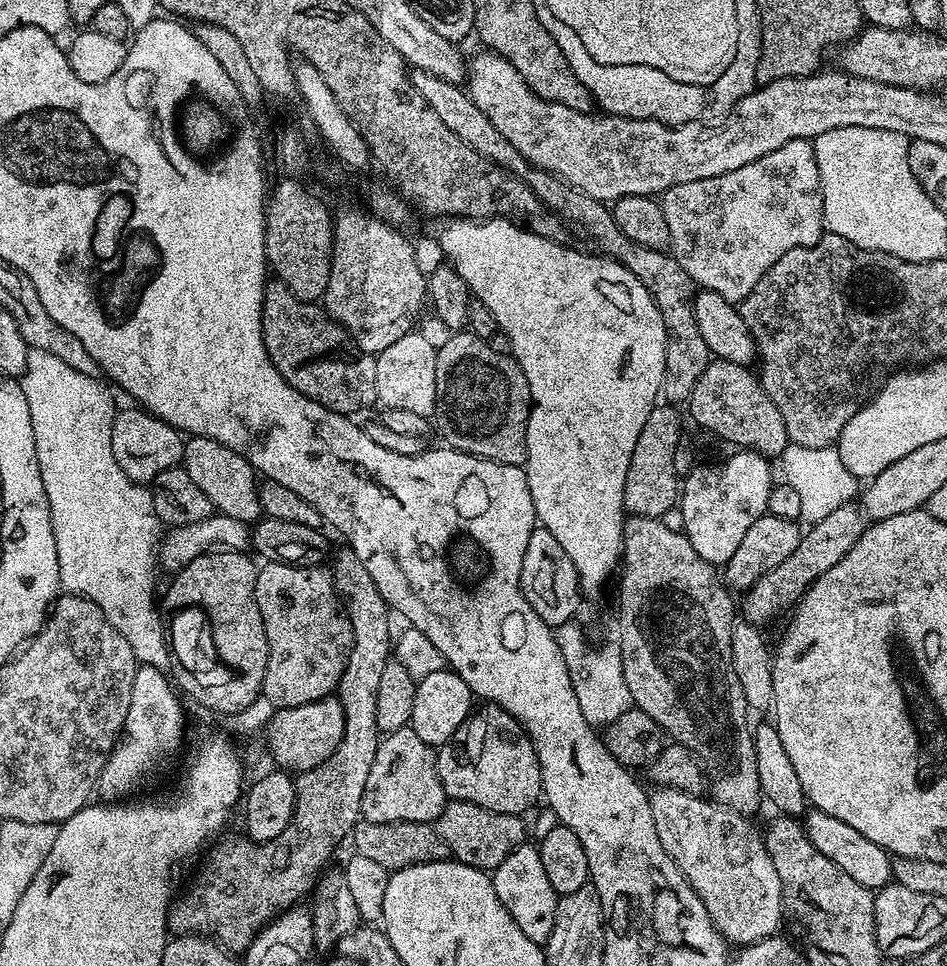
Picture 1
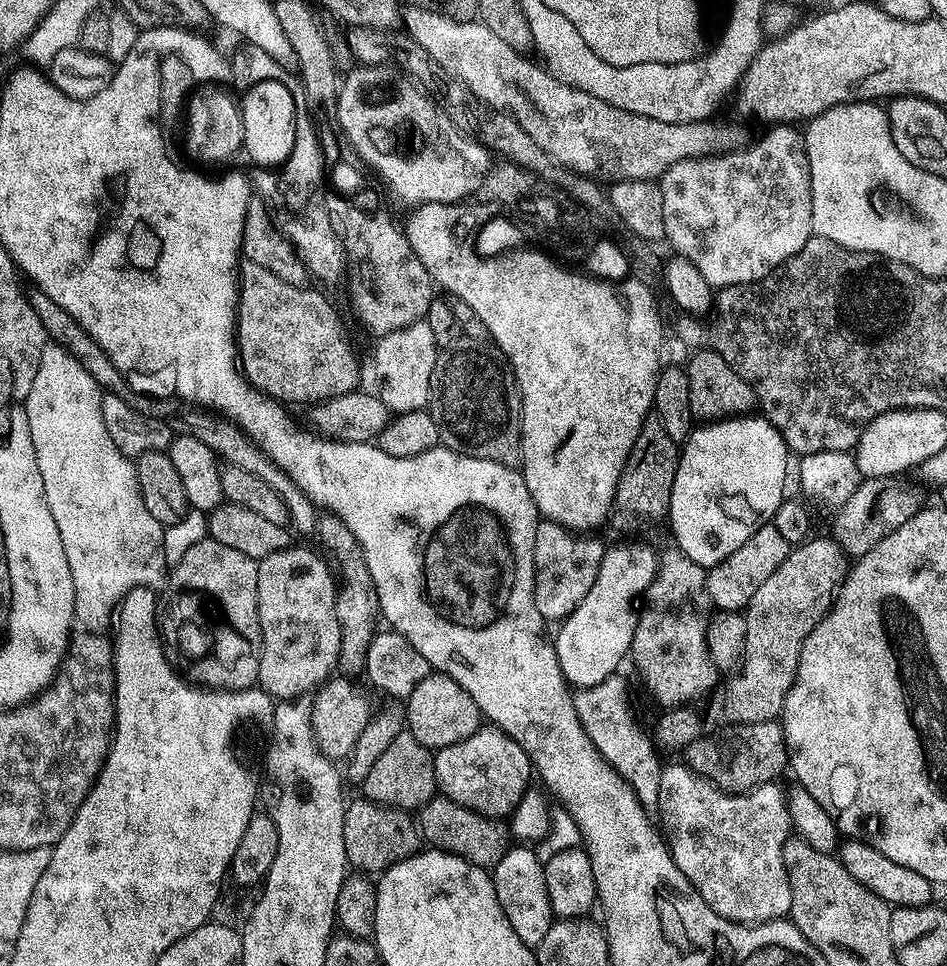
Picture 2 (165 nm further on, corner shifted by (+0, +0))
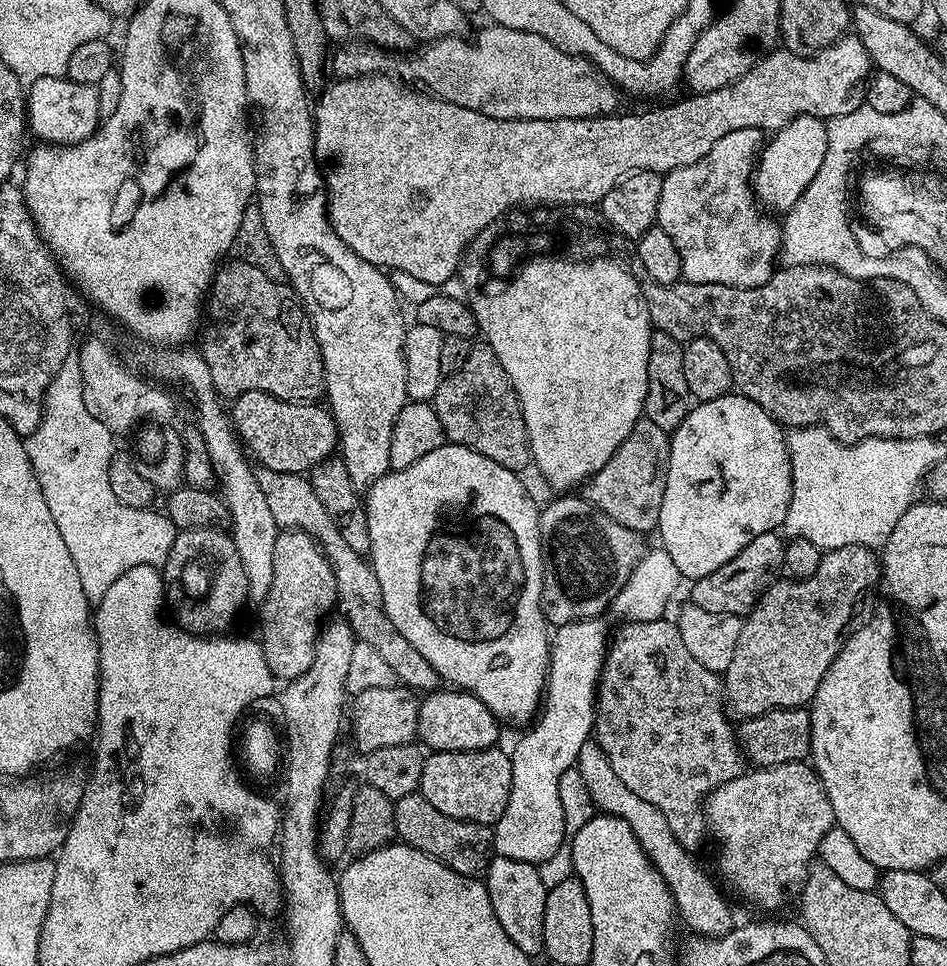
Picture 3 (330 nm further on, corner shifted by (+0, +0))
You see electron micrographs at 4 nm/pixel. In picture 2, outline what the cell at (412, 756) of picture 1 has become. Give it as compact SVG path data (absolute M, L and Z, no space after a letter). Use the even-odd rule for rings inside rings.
M400 732L398 738L394 738L390 747L378 757L378 762L374 762L370 774L366 774L362 791L367 799L376 804L384 804L388 808L418 810L438 792L433 749L422 746L422 742L418 742L412 732Z

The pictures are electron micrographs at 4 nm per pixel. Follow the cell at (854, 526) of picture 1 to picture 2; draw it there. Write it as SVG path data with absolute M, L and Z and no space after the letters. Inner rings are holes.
M903 475L899 476L870 476L861 479L860 485L850 494L841 508L835 511L836 521L832 524L831 535L852 558L864 556L882 538L894 534L898 526L903 526L918 514L920 509L925 507L924 492Z

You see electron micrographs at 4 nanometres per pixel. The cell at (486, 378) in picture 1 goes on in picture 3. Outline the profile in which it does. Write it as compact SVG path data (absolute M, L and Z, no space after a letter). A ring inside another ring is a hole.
M477 347L466 358L462 370L441 379L436 395L430 401L436 409L445 437L453 444L474 450L498 466L517 474L532 464L528 431L514 386L492 349Z

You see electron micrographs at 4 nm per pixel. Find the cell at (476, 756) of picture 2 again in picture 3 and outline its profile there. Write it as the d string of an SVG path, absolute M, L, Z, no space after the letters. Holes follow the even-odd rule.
M500 746L477 752L429 751L424 757L418 791L434 810L442 810L442 814L450 814L450 818L492 826L502 818L510 798L511 758Z

